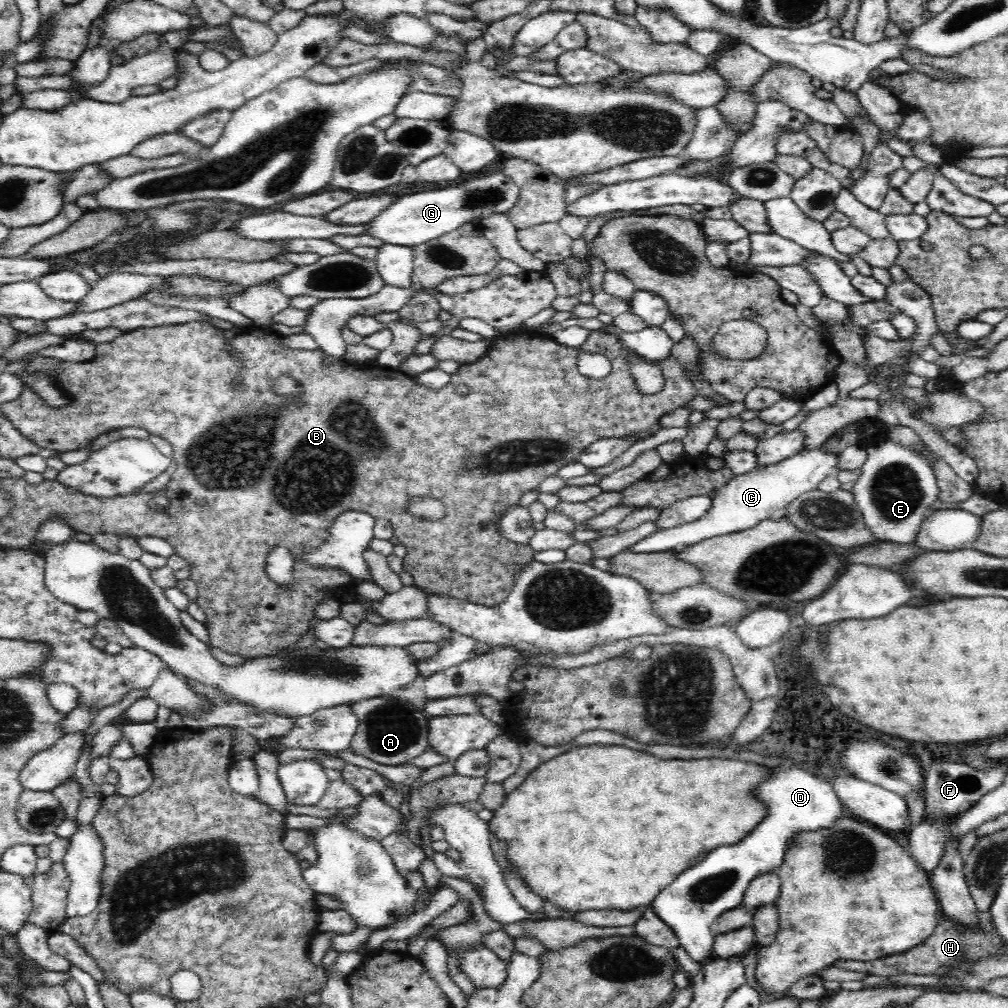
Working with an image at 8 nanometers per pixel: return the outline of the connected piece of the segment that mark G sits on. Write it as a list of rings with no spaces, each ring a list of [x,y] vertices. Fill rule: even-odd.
[[[485,173],[480,178],[466,181],[462,186],[432,188],[428,192],[408,196],[400,194],[394,204],[368,222],[366,234],[380,238],[386,244],[415,247],[454,232],[468,222],[479,224],[486,216],[507,213],[518,202],[518,196],[519,186],[504,173]]]

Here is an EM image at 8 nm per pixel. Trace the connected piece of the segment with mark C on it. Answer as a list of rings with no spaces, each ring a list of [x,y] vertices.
[[[820,448],[801,450],[800,452],[770,466],[760,466],[748,474],[734,475],[722,488],[713,495],[712,506],[708,512],[694,522],[674,526],[654,532],[626,548],[635,553],[662,552],[674,550],[678,553],[689,546],[698,544],[708,538],[723,536],[737,531],[747,530],[756,526],[760,521],[770,519],[774,514],[782,512],[793,500],[809,490],[814,490],[828,475],[834,473],[838,454],[830,454]]]

